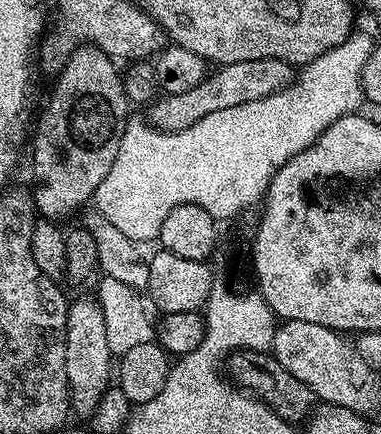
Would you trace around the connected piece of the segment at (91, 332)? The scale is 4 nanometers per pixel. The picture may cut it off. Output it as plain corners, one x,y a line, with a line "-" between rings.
97,300
78,301
66,310
66,350
64,371
68,371
70,404
73,416
93,418
100,399
111,388
112,356
107,342
107,328
104,327
104,312

